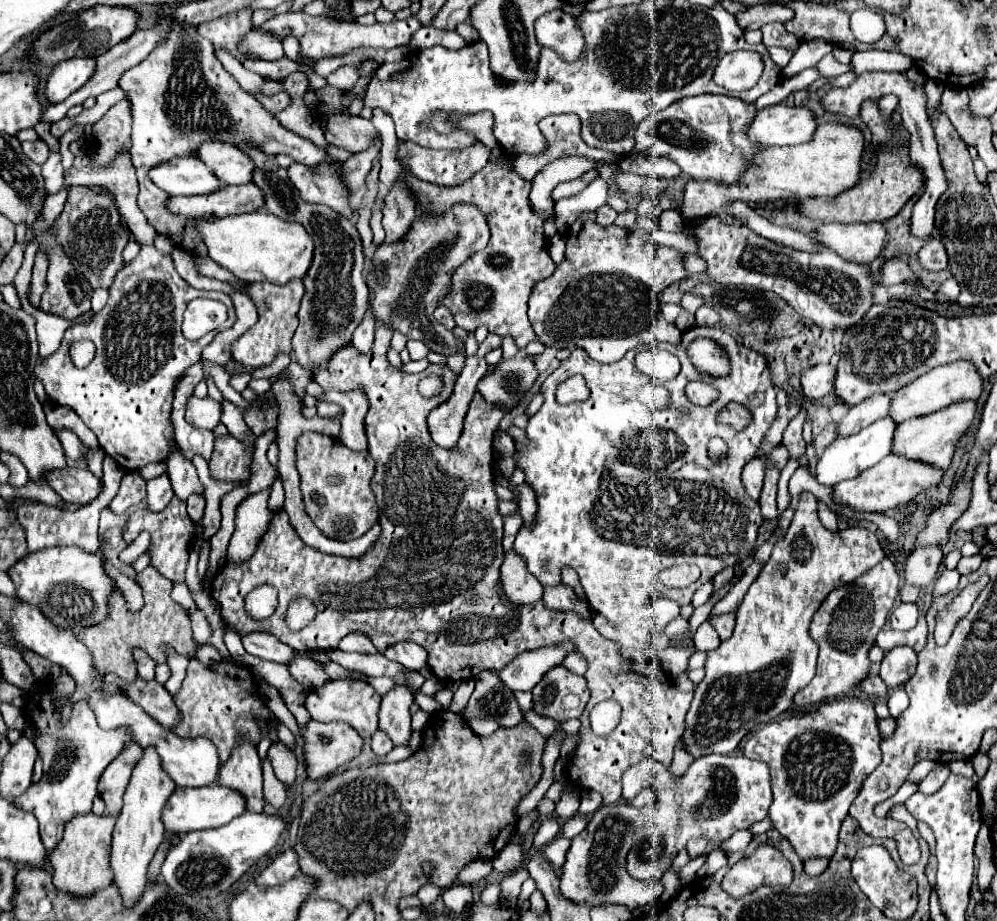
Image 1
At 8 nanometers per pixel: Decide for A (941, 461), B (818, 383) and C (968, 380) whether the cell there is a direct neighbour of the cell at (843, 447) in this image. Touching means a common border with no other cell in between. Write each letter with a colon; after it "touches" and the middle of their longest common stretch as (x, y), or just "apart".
A: touches (891, 438)
B: apart
C: touches (892, 419)

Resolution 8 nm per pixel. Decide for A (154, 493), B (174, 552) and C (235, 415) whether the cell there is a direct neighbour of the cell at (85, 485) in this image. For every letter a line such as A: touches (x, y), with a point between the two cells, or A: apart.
A: apart
B: apart
C: apart

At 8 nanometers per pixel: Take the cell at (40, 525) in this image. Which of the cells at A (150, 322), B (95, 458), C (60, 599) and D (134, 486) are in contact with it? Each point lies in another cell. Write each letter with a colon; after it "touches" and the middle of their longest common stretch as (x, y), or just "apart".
A: touches (116, 461)
B: touches (102, 468)
C: touches (66, 545)
D: touches (118, 489)

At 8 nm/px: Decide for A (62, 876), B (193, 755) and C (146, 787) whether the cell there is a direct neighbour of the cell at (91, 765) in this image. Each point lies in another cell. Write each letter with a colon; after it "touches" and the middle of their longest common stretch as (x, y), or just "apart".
A: touches (64, 827)
B: touches (105, 728)
C: apart

